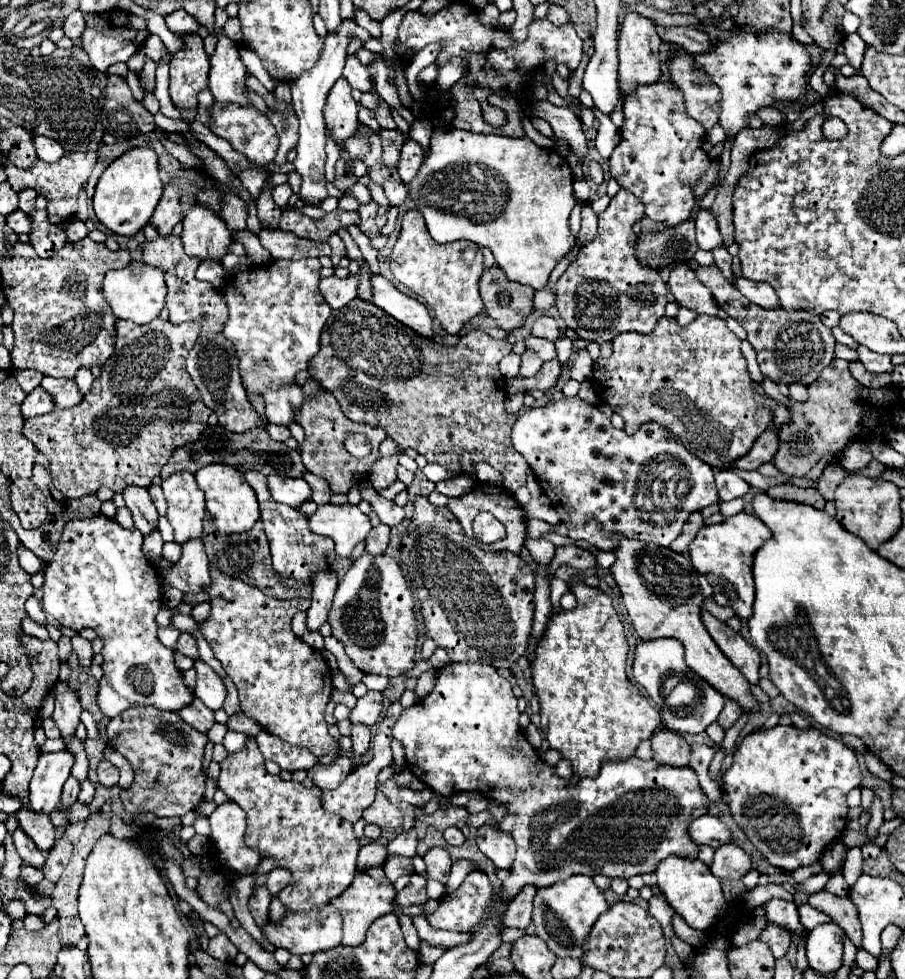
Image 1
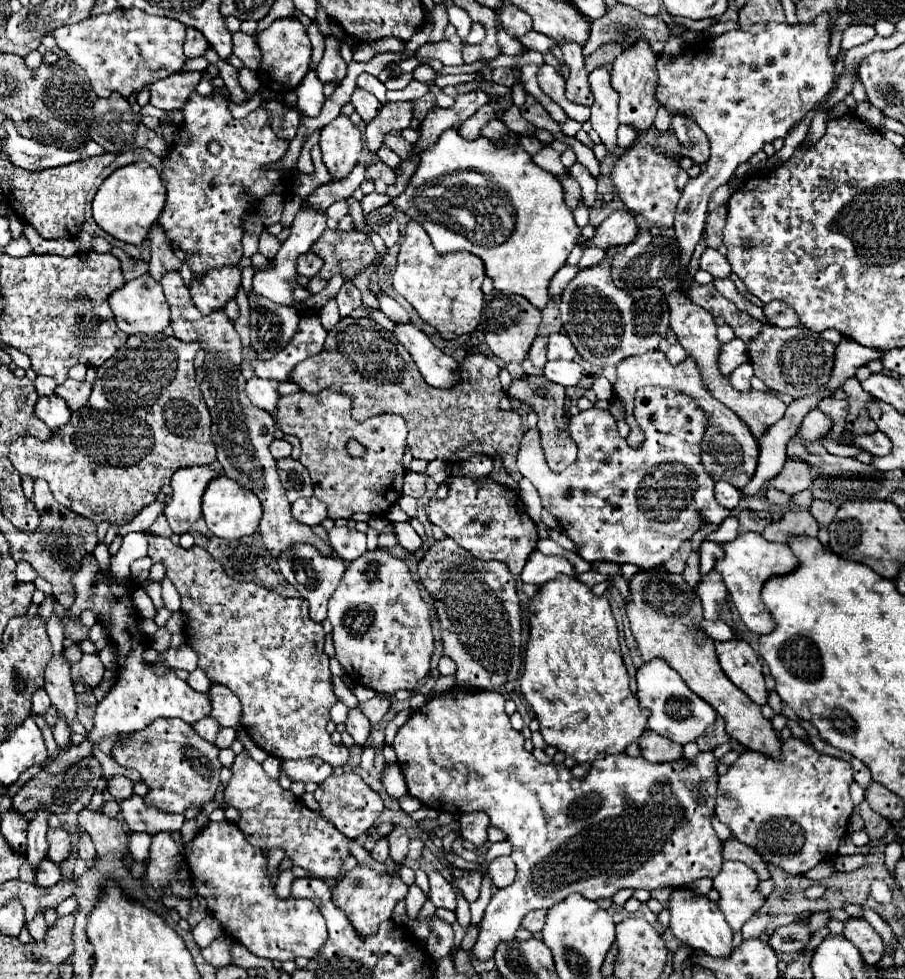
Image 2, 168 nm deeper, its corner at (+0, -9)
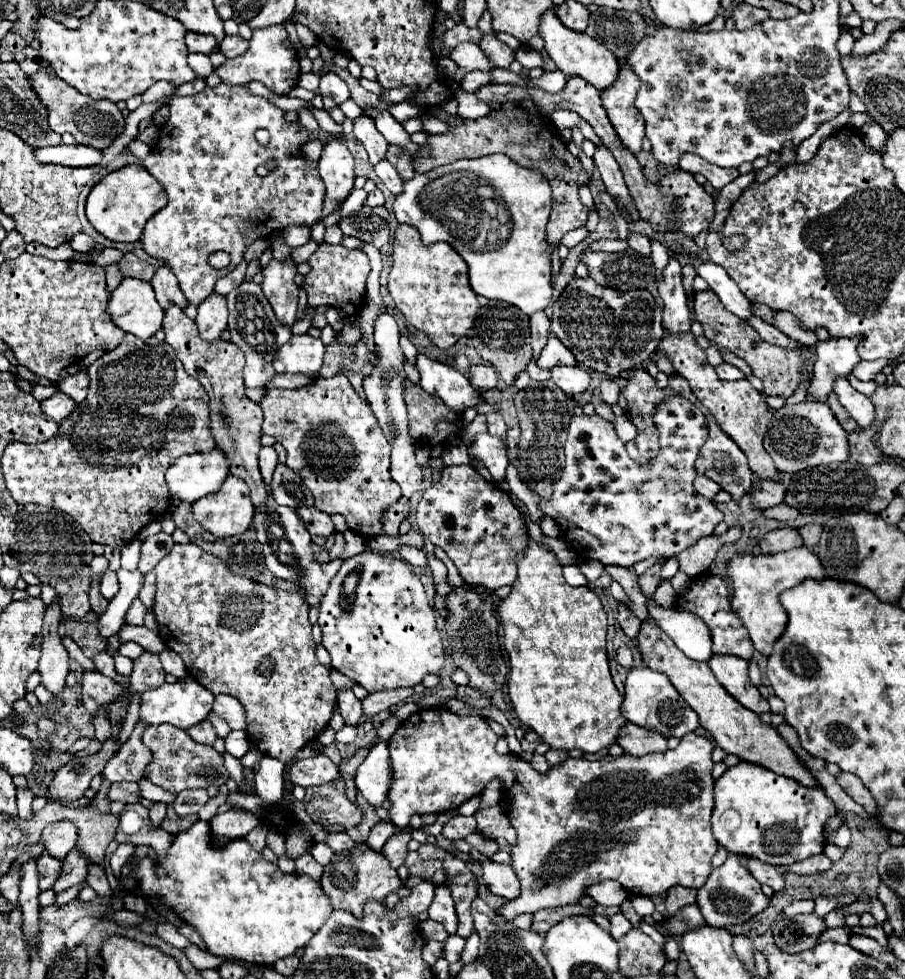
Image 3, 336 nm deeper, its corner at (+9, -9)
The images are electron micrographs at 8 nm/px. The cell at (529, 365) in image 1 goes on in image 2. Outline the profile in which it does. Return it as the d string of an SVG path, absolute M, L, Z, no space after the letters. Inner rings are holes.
M538 337L528 353L528 359L532 361L534 367L544 367L546 363L546 337Z

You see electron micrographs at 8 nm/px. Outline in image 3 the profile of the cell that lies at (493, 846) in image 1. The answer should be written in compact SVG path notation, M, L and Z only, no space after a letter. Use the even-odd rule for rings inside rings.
M481 857L483 881L488 890L505 899L519 897L519 879L515 877L513 869L505 864L499 864L487 857Z

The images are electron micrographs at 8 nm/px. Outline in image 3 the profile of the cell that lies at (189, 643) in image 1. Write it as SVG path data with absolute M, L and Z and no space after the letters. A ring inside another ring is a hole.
M165 649L165 651L159 655L159 659L161 659L161 665L163 665L165 673L177 677L179 681L183 681L183 679L187 677L187 669L185 669L185 665L183 665L183 659L181 659L177 653L173 653L171 649Z

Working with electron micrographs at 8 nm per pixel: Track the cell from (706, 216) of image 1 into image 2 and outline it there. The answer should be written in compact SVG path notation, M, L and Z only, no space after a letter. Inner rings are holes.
M712 247L704 249L700 257L700 269L712 273L714 277L728 277L732 271L728 265L728 259L718 249L712 249Z

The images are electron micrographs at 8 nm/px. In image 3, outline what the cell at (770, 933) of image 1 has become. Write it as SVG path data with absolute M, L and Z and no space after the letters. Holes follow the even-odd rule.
M815 913L781 917L773 925L773 937L775 945L785 953L801 953L805 949L815 947L819 933L823 933L825 929L825 919L817 917Z

